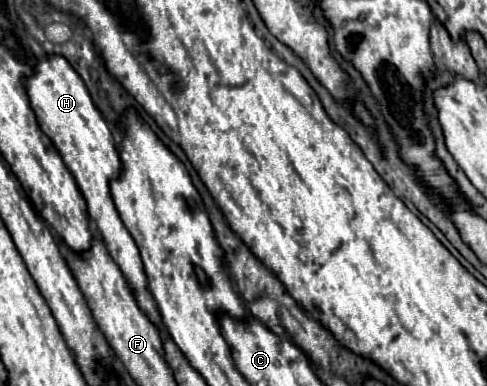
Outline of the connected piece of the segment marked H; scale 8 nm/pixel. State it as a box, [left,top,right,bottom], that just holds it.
[24,56,162,328]

